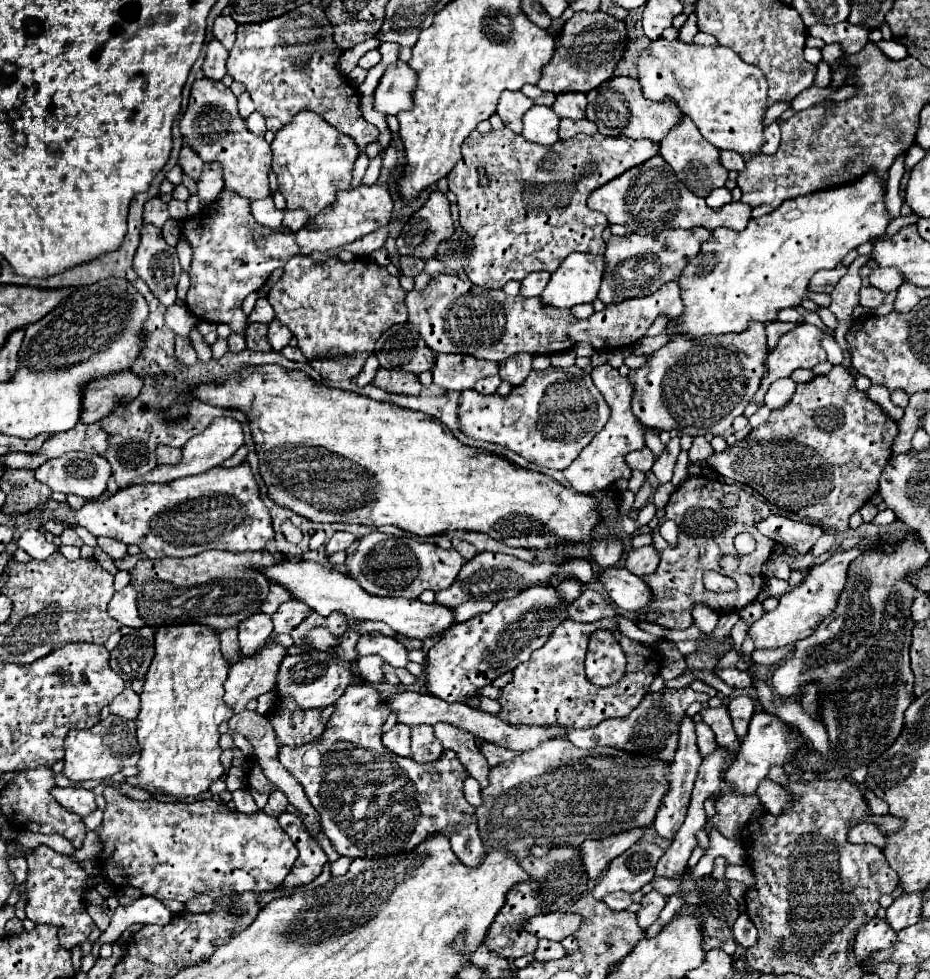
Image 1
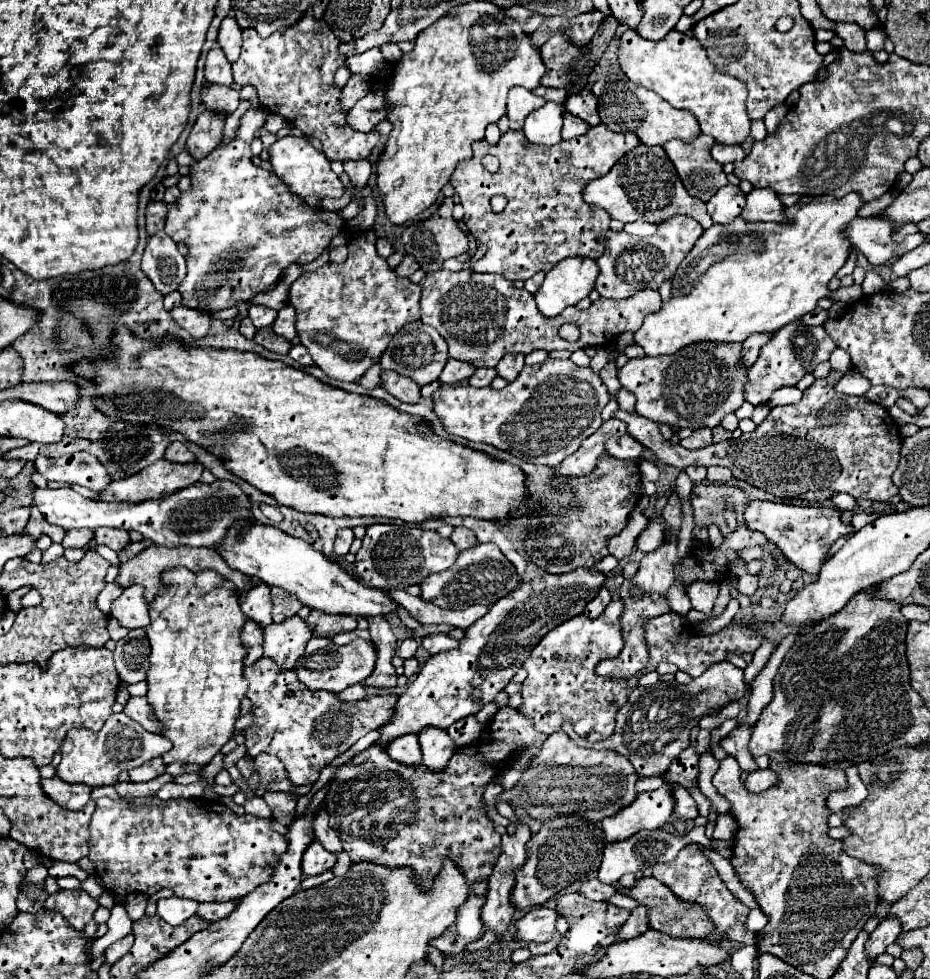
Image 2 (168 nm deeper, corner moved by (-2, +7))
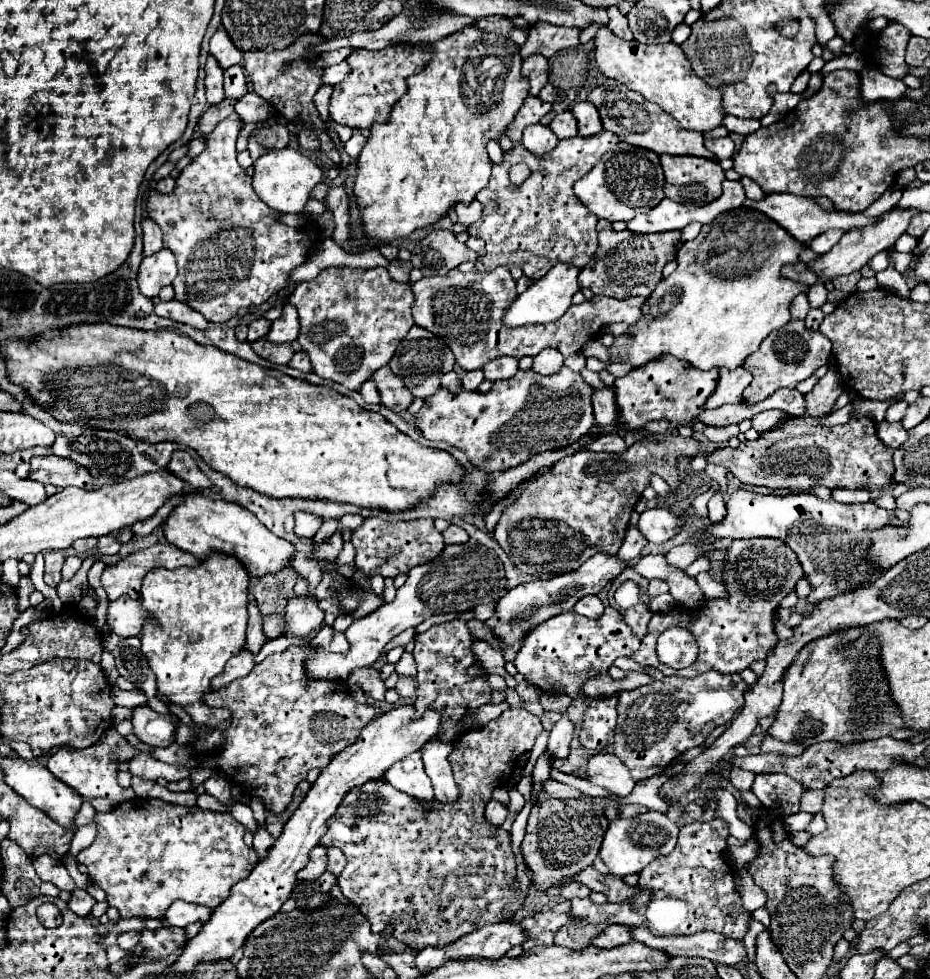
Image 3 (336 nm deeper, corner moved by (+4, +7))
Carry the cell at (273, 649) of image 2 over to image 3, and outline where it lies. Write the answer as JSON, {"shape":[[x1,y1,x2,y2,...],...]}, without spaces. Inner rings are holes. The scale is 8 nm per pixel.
{"shape":[[292,597,286,605,286,635,302,635,312,639,324,623,324,611,318,607,318,601,308,597]]}

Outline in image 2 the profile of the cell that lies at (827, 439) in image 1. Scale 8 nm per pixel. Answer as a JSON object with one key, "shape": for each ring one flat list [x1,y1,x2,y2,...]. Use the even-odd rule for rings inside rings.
{"shape":[[832,369,828,377,816,379,804,391,800,403,774,407,752,433,694,451,672,445,660,435,654,421,636,413,618,409,614,417,622,419,628,425,628,433,650,449,662,465,672,465,676,469,686,469,690,465,722,465,728,467,736,479,760,487,788,505,826,503,840,491,856,499,888,501,898,493,890,479,902,447,898,423,882,405,866,397,838,393,836,383,842,375,842,371]]}

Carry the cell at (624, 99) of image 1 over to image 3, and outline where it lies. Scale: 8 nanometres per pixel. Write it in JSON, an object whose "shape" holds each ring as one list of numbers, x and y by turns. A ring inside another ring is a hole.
{"shape":[[606,79,604,85,594,87,588,95,588,101,596,105,600,119,604,123,604,129,612,131,614,135,620,137,620,141,654,151,658,155,694,155,694,157,706,157,706,159,716,159,714,153,710,153,704,147,704,137,702,133,696,131,686,131,684,127,678,127,678,121,662,111,662,107,642,99,642,95,632,93,626,89,626,85]]}

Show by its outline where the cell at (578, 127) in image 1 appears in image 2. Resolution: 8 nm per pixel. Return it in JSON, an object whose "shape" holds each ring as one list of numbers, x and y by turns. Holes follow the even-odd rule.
{"shape":[[564,111,564,127,562,127,562,139,572,139,578,135,584,135,590,129,588,123,584,123,580,117]]}

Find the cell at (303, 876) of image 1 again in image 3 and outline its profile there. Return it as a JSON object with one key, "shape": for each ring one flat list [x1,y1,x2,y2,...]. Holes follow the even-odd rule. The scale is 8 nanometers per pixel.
{"shape":[[314,847,310,851,310,861,308,865,298,871,298,879,304,879,304,881,316,881,324,871,326,871,326,863,328,863,328,857,326,857,326,849,324,847]]}

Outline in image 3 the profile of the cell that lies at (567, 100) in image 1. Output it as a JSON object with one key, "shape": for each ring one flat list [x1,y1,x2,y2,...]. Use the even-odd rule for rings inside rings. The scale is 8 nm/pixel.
{"shape":[[588,101,584,103,576,103,576,107,572,109,574,117,578,119,578,135,580,137,590,137,590,135,598,135,604,131,600,115,596,111,596,107]]}

